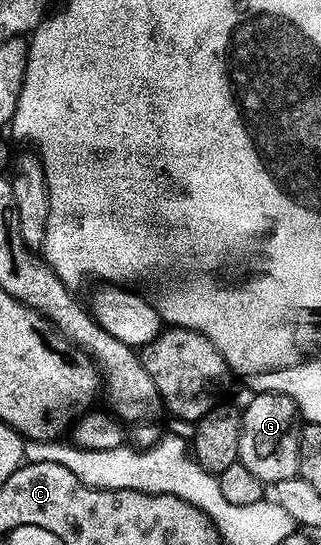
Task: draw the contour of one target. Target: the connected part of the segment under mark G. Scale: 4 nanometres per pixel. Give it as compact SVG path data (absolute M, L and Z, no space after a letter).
M259 393L257 395L251 396L249 398L250 406L244 409L242 414L242 434L239 439L239 457L237 464L243 465L256 477L256 479L260 479L263 485L267 487L273 487L275 485L279 485L280 483L284 483L288 479L296 479L299 477L298 472L300 471L300 443L298 442L298 434L300 432L300 414L298 408L296 407L296 403L294 401L287 401L273 393Z

